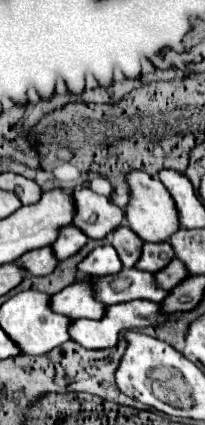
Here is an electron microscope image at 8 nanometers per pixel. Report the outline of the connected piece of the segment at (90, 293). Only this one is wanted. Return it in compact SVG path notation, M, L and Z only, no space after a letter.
M90 278L76 280L68 288L54 294L52 308L56 308L56 312L64 316L72 316L72 320L78 320L78 318L100 320L106 314L106 306L96 298Z

